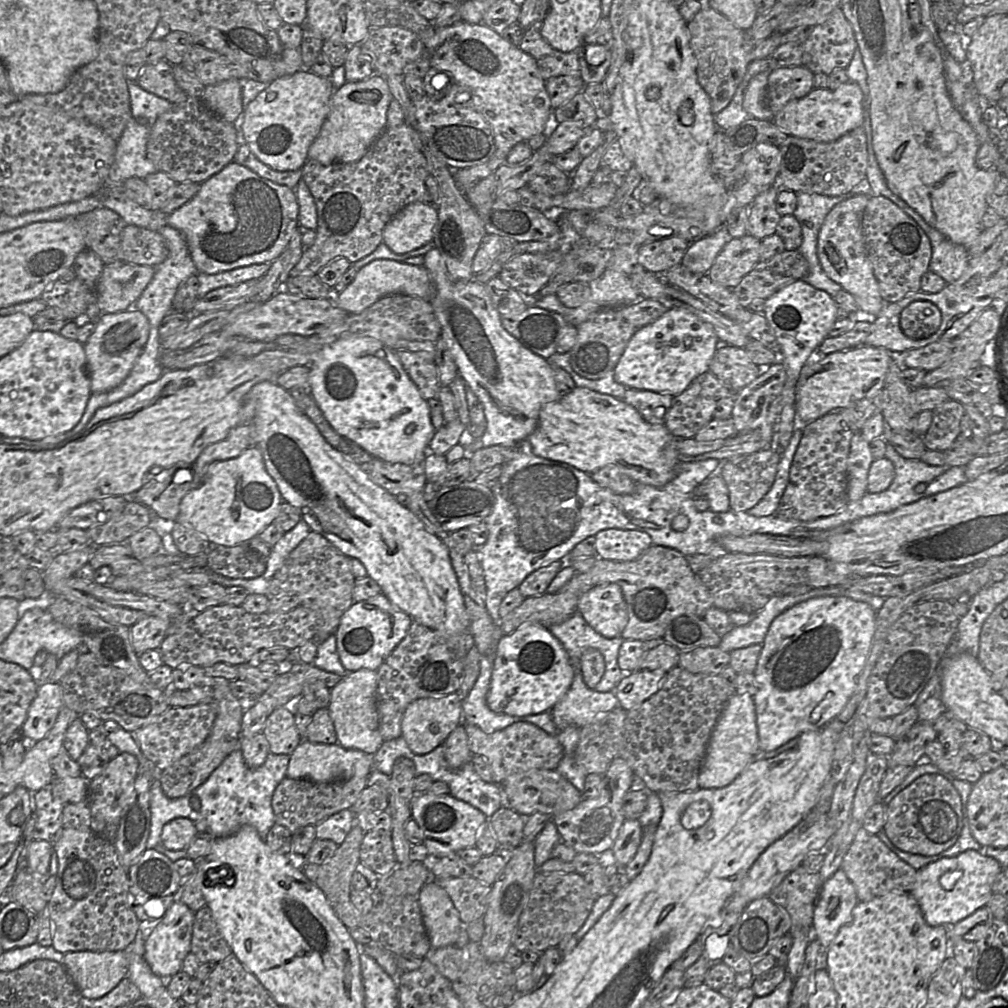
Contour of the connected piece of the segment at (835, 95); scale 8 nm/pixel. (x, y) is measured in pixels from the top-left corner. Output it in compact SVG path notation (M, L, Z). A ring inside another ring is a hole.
M853 81L837 89L814 88L806 96L789 101L775 116L774 123L788 135L818 142L832 142L864 122L863 93Z

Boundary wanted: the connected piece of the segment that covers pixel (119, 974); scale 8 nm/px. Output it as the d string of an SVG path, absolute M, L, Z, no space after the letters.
M76 951L64 954L63 966L85 999L110 992L128 972L128 951Z

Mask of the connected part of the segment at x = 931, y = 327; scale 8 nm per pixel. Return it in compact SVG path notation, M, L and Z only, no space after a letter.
M927 300L911 303L901 315L901 329L909 338L920 340L934 335L942 324L942 312Z

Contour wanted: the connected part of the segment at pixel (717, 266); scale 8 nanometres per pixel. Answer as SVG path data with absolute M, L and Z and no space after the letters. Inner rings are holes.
M748 233L740 238L730 238L714 260L708 276L724 287L735 288L760 261L760 245L761 240Z

